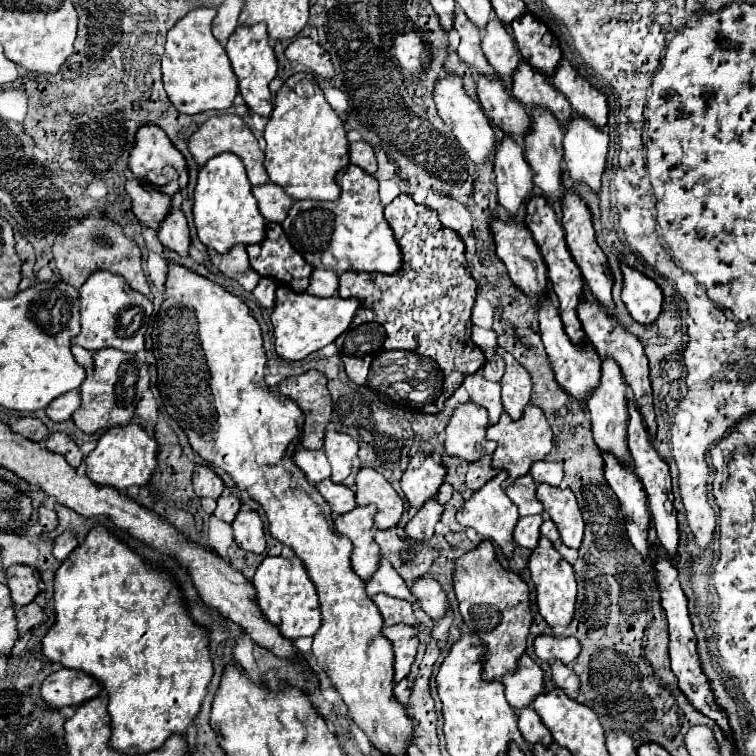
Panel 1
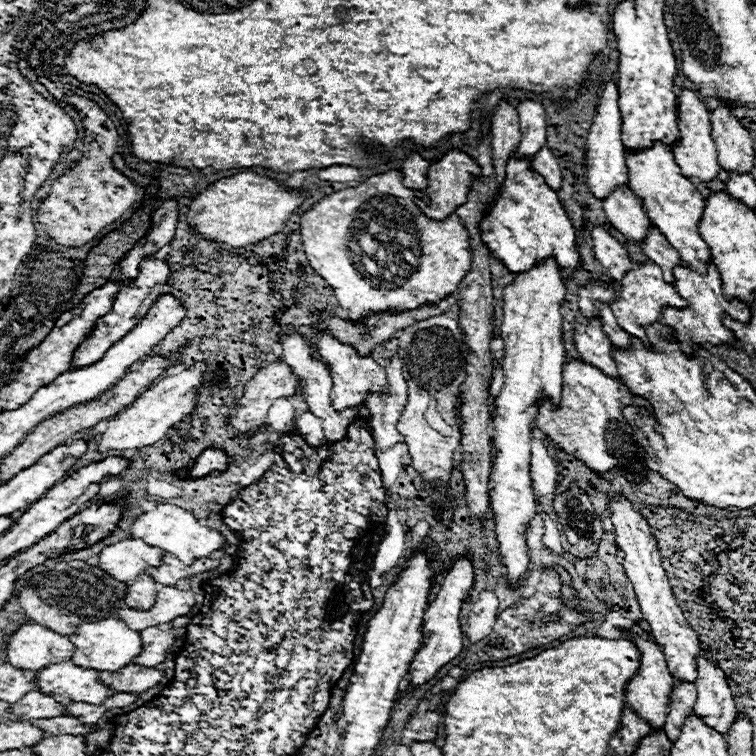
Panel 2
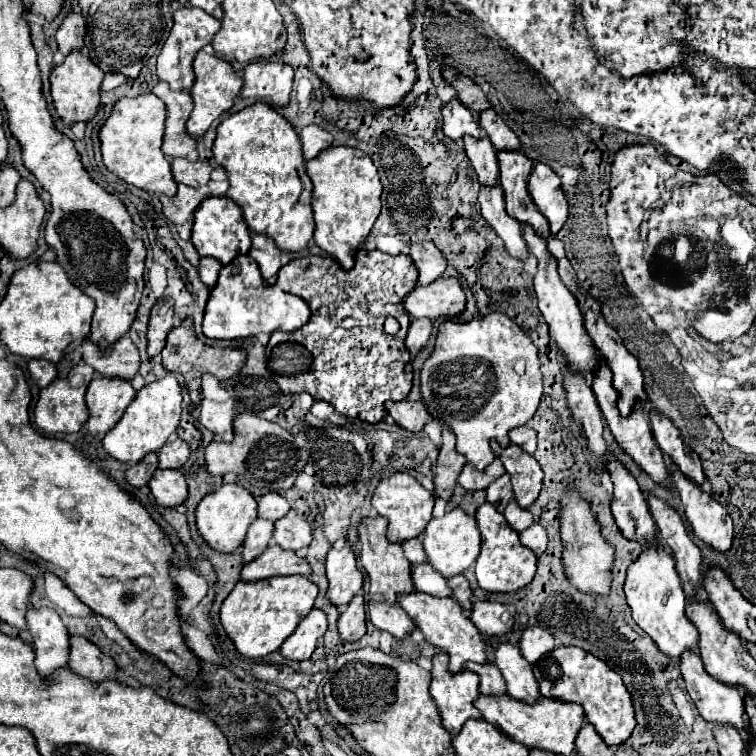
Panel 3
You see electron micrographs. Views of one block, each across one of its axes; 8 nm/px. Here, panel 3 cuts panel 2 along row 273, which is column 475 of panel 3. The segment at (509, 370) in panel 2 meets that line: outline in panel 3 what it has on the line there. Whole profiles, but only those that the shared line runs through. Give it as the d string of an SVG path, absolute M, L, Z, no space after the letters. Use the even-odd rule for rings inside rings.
M460 508L446 512L442 518L432 518L428 522L426 530L420 534L420 540L426 550L428 562L444 578L462 574L468 566L472 566L476 562L476 558L480 554L480 532L476 528L476 520L474 520L474 516L464 514L464 510L460 510Z

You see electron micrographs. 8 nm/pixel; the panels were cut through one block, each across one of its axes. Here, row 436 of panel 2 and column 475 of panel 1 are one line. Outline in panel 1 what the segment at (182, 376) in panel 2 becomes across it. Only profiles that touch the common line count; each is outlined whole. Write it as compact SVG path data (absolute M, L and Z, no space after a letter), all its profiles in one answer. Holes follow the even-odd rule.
M440 72L436 86L434 86L434 102L438 108L440 118L452 128L454 136L458 138L460 146L464 148L464 152L468 154L468 158L474 164L482 164L488 156L492 156L494 146L496 146L496 136L494 130L484 114L484 110L480 108L480 104L476 100L472 100L462 86L462 76L456 72Z

